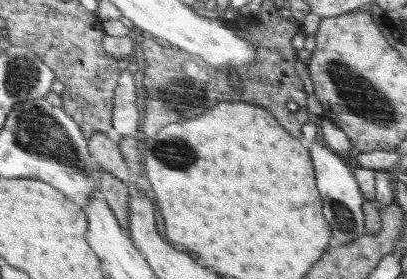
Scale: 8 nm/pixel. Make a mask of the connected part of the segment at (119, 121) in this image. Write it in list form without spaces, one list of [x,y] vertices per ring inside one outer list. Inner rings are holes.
[[[123,70],[113,92],[112,126],[118,137],[135,135],[136,123],[141,120],[142,106],[135,104],[135,91],[139,88],[137,79],[138,76]]]

